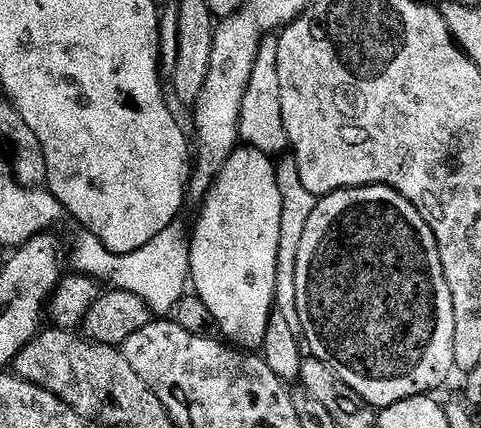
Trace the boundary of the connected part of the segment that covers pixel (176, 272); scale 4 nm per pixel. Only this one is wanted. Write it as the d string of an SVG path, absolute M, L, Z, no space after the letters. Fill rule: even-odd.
M176 230L163 231L159 239L142 245L142 249L138 249L134 253L126 253L125 255L119 255L110 249L106 249L106 245L102 245L102 241L90 233L81 234L80 244L72 251L72 263L76 266L73 268L81 275L89 275L92 279L100 280L101 284L107 285L109 288L125 291L126 293L138 293L138 297L142 297L146 301L148 308L152 310L153 316L171 316L175 312L178 301L190 287L187 247L190 239L185 232L183 235L182 232Z

